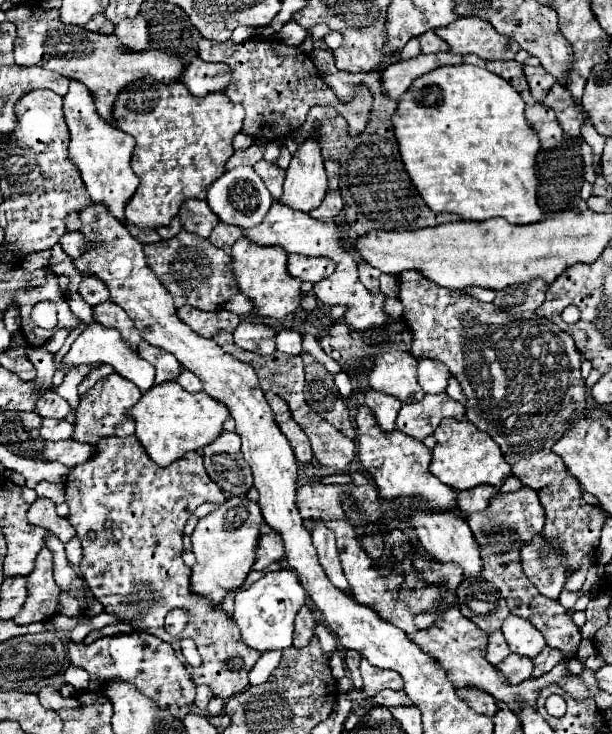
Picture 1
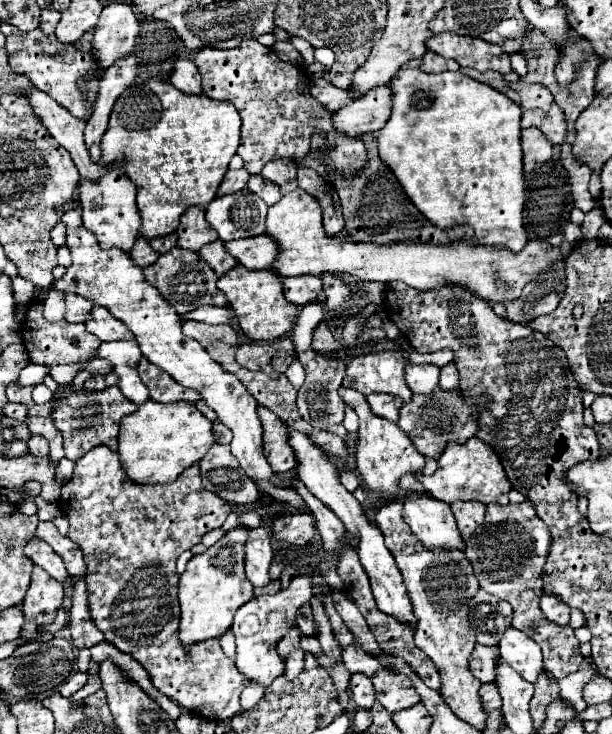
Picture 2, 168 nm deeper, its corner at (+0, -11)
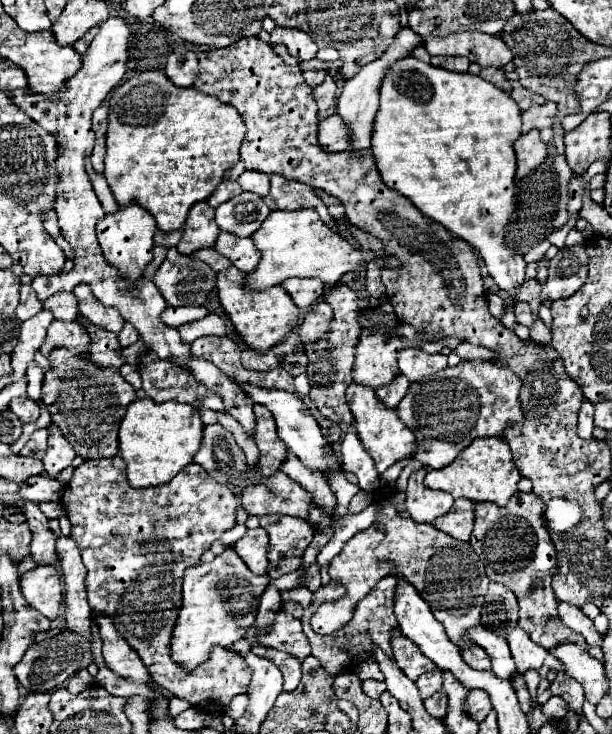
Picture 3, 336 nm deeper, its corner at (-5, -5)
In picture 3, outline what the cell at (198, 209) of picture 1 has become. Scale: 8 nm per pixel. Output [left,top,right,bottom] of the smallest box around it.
[177,202,219,254]

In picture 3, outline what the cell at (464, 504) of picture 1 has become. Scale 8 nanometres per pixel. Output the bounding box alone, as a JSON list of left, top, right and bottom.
[433,498,475,540]

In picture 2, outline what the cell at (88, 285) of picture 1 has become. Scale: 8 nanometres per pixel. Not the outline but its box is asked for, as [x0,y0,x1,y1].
[64,294,90,322]

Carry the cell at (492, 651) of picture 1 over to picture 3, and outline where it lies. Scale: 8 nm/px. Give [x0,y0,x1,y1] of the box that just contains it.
[463,646,491,670]

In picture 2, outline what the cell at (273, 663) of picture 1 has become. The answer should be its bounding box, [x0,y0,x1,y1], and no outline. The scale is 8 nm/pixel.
[240,684,264,710]

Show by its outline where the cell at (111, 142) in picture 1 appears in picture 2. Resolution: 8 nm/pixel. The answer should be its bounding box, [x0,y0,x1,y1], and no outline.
[80,168,140,252]

